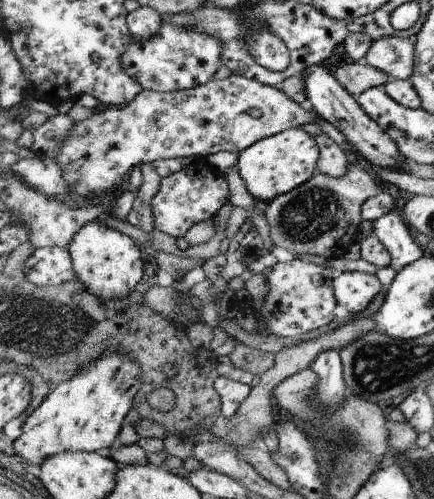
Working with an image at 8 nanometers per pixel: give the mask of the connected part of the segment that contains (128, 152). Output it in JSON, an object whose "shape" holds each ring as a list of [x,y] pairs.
{"shape":[[[231,74],[225,79],[214,79],[197,88],[178,92],[159,92],[145,90],[127,107],[99,108],[89,119],[74,123],[73,133],[69,135],[67,145],[57,155],[57,161],[63,165],[65,177],[71,185],[71,194],[77,198],[93,199],[105,195],[123,185],[125,177],[137,165],[155,163],[165,159],[179,159],[208,156],[219,151],[228,151],[239,155],[256,141],[278,134],[284,129],[315,123],[320,115],[306,104],[293,101],[280,87],[270,86],[241,75]]]}

